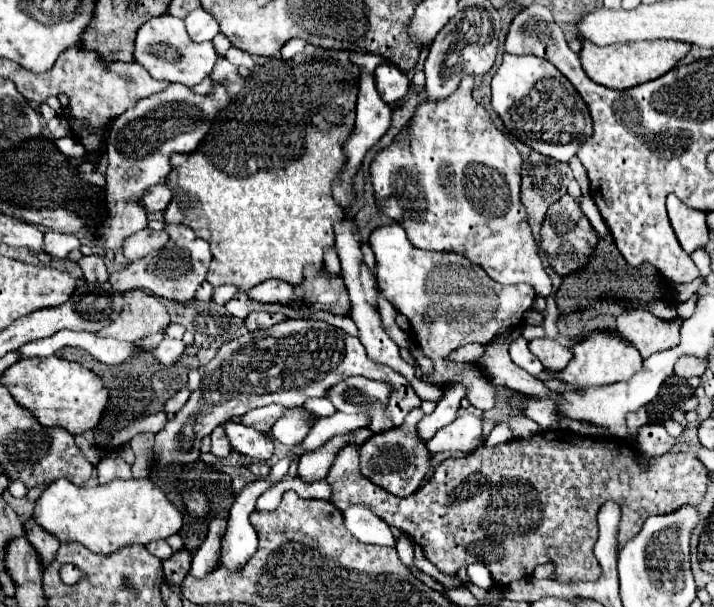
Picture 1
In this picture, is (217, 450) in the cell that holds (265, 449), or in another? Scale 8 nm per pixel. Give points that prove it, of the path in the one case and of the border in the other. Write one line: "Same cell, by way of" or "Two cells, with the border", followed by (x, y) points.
Two cells, with the border (224, 424), (226, 434), (230, 438), (232, 438), (231, 445), (233, 449)

